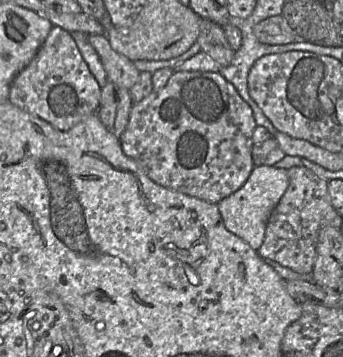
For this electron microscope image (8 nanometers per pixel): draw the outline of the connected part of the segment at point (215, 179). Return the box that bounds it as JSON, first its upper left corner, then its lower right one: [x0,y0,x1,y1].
[119,71,257,204]

